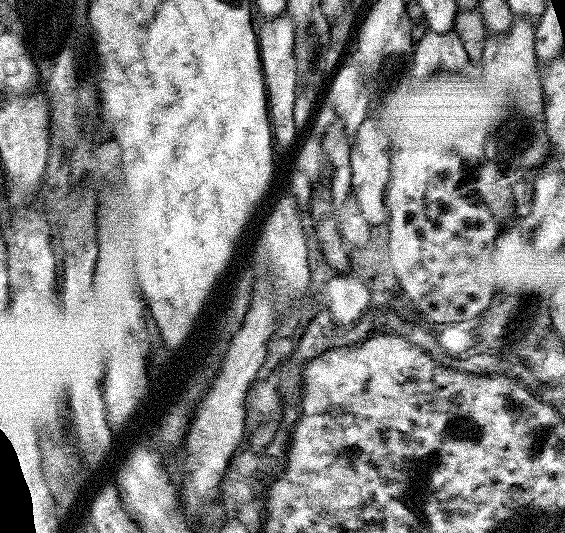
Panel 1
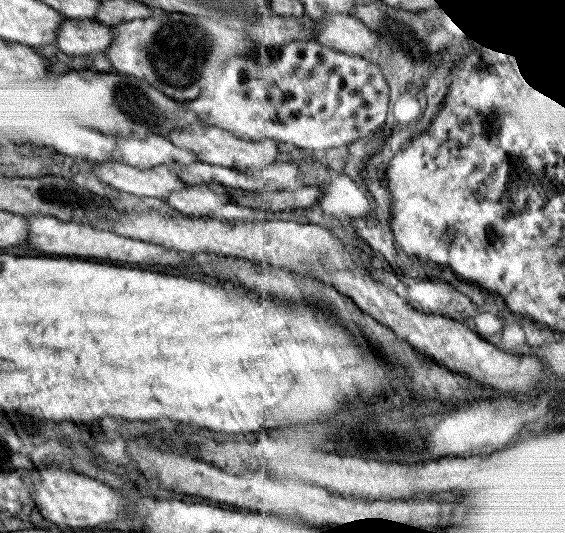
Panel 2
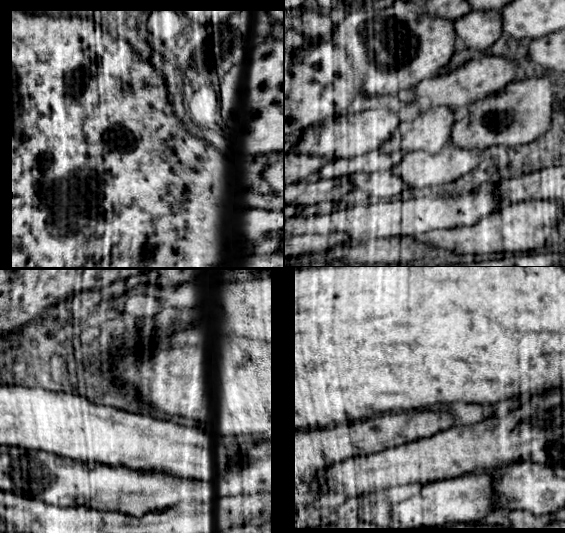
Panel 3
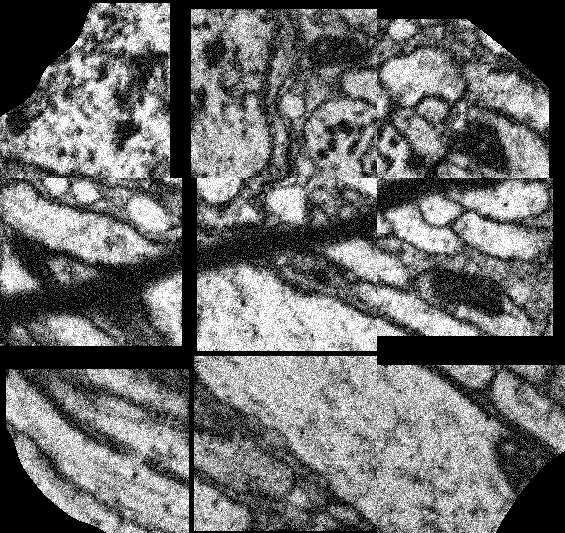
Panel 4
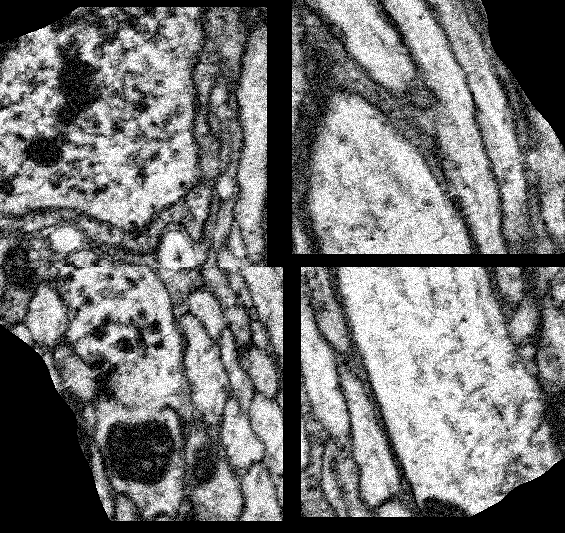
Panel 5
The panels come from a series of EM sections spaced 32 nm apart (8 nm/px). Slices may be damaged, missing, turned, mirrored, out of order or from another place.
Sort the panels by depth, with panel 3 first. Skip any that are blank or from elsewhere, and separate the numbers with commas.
3, 5, 1, 2, 4

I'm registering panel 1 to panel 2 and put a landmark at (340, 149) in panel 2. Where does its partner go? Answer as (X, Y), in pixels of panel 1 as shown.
(395, 286)

